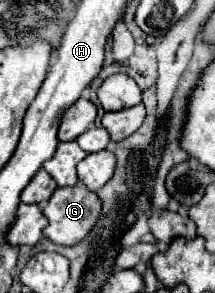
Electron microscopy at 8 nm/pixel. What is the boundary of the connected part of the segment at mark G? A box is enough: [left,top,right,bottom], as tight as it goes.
[43,183,101,247]

